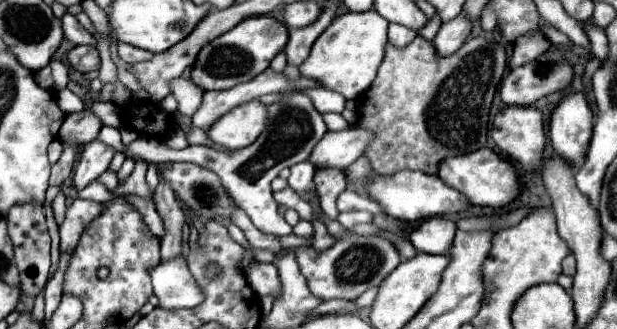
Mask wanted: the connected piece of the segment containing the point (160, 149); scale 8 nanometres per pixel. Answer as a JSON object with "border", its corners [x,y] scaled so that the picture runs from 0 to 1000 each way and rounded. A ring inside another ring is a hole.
{"border":[[[491,283],[462,295],[462,301],[436,319],[433,337],[436,337],[436,380],[420,410],[420,429],[413,429],[410,441],[404,441],[397,453],[387,453],[387,459],[381,459],[374,471],[348,459],[348,453],[332,447],[332,441],[310,441],[303,453],[287,459],[287,453],[276,453],[264,429],[251,416],[225,416],[206,444],[201,459],[225,474],[241,495],[310,489],[310,495],[319,495],[326,508],[342,514],[361,550],[361,568],[368,574],[378,617],[384,629],[391,629],[404,653],[404,666],[410,672],[410,684],[420,702],[439,708],[439,714],[468,714],[472,684],[452,647],[452,623],[442,605],[439,550],[452,532],[455,514],[494,489],[504,471],[504,453],[530,404],[530,380],[524,368],[520,343],[507,325],[504,301],[498,289],[491,289]]]}

